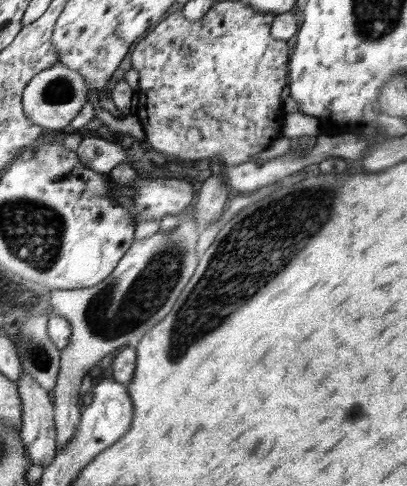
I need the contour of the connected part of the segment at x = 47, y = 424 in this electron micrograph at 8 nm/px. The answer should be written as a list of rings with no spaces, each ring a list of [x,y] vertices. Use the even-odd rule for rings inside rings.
[[[22,367],[18,395],[22,402],[21,440],[31,464],[44,469],[56,456],[53,404],[48,391],[38,385]]]

